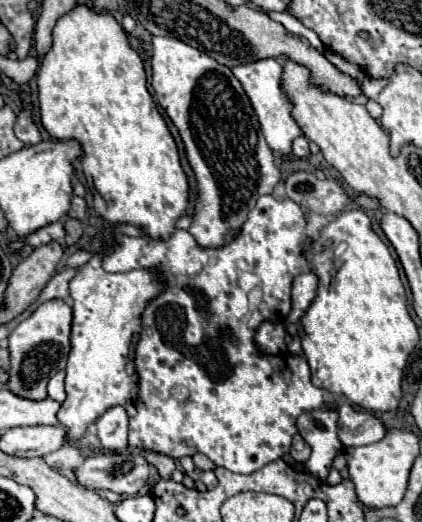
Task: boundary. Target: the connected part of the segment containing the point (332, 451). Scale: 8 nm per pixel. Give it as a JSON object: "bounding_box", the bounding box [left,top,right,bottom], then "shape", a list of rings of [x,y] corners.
{"bounding_box":[297,407,343,481],"shape":[[[327,407],[305,413],[301,419],[297,419],[297,429],[311,447],[311,457],[305,463],[305,469],[317,479],[325,481],[335,455],[343,449],[341,441],[337,439],[337,413],[329,411]]]}

